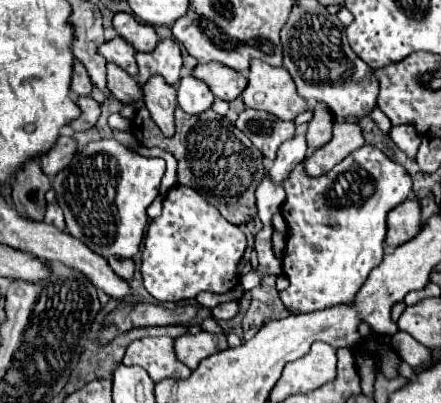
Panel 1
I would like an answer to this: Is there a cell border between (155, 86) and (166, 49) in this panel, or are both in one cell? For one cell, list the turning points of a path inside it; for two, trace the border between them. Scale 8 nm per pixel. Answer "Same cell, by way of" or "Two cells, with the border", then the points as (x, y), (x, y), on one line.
Two cells, with the border (140, 85), (145, 84), (145, 82), (149, 80), (151, 76), (158, 74), (165, 79), (165, 82), (167, 82), (167, 84), (176, 86)

